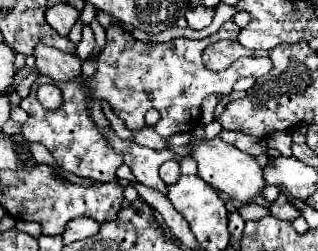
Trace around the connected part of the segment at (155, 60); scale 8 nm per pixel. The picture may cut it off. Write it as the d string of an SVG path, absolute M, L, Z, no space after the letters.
M113 21L107 27L107 45L103 53L97 57L99 73L93 79L87 79L87 87L93 89L97 99L107 99L119 119L127 125L127 129L147 127L145 113L149 109L159 111L161 119L153 125L153 129L161 137L169 137L175 133L189 133L201 125L201 101L217 93L227 97L233 91L233 85L239 77L263 77L271 71L269 57L245 57L231 63L225 71L211 71L203 65L203 51L221 39L235 39L239 27L233 21L221 25L221 29L201 41L177 37L167 43L143 43L133 37L133 33L125 31L119 21Z

